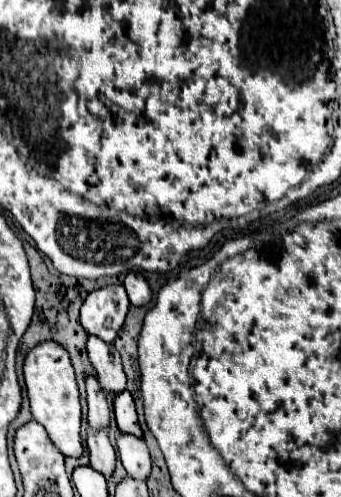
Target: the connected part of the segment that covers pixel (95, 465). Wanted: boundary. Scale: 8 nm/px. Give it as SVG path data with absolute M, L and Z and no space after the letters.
M88 431L86 445L90 453L90 467L102 473L106 481L110 481L116 469L116 453L108 441L108 431L100 431L100 435L96 435L94 431Z

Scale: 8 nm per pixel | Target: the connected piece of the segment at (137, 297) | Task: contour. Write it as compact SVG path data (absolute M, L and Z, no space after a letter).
M130 271L124 279L124 289L128 293L128 299L134 307L142 307L146 303L150 303L150 297L152 297L152 291L146 283L146 279L142 277L142 273L134 273Z

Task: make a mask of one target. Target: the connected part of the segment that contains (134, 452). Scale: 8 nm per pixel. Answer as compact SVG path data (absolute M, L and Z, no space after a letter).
M118 435L118 451L128 475L132 479L146 481L152 469L152 461L144 439L132 439L132 435Z

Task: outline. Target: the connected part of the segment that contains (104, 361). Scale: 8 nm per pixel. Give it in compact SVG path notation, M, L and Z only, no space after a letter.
M88 337L88 359L104 393L116 397L126 389L126 375L122 371L120 355L116 355L114 347L108 347L108 343L100 343L100 339Z

